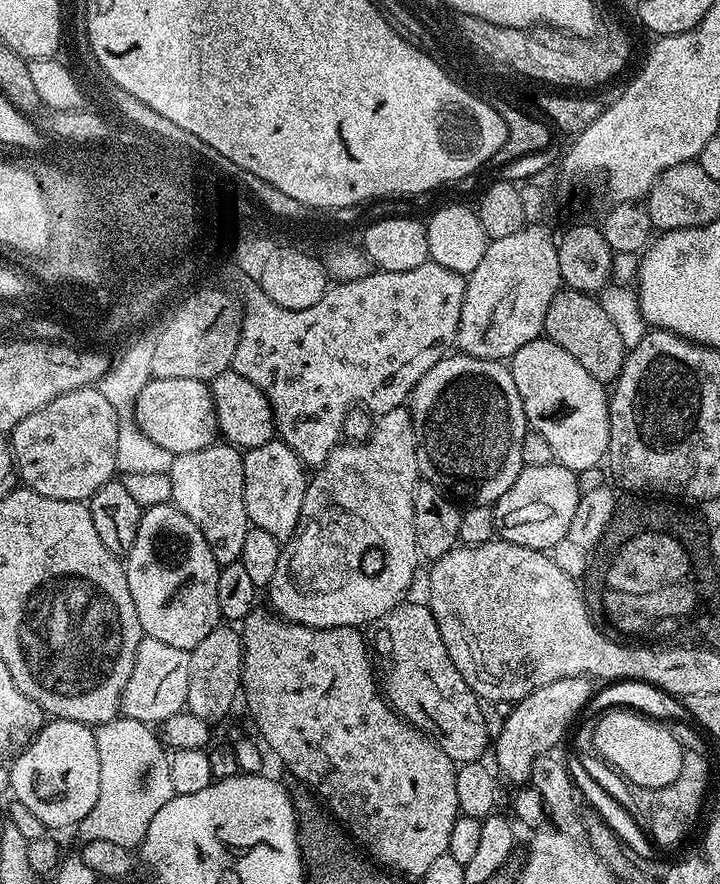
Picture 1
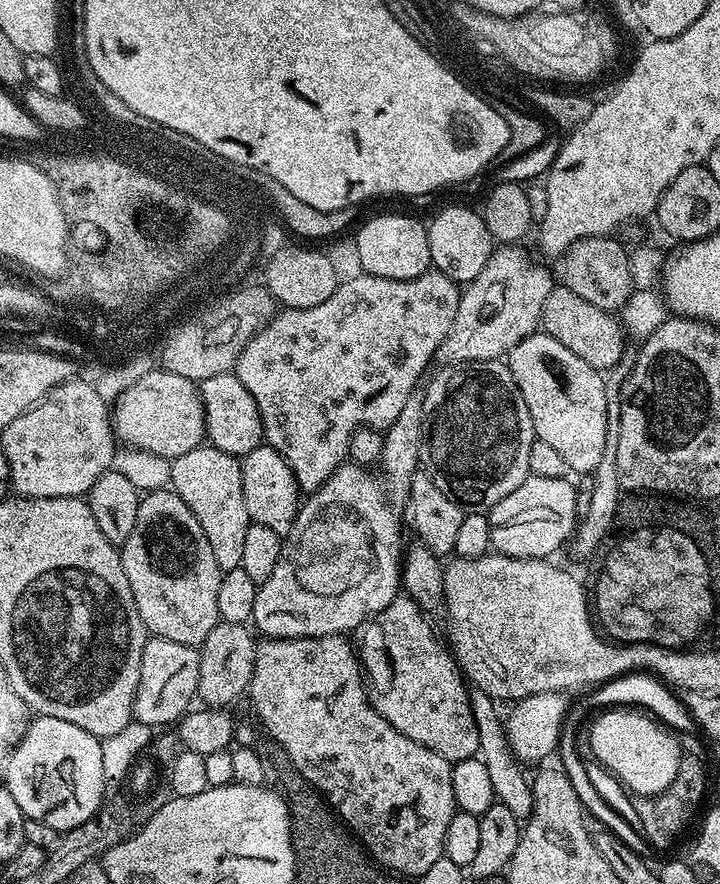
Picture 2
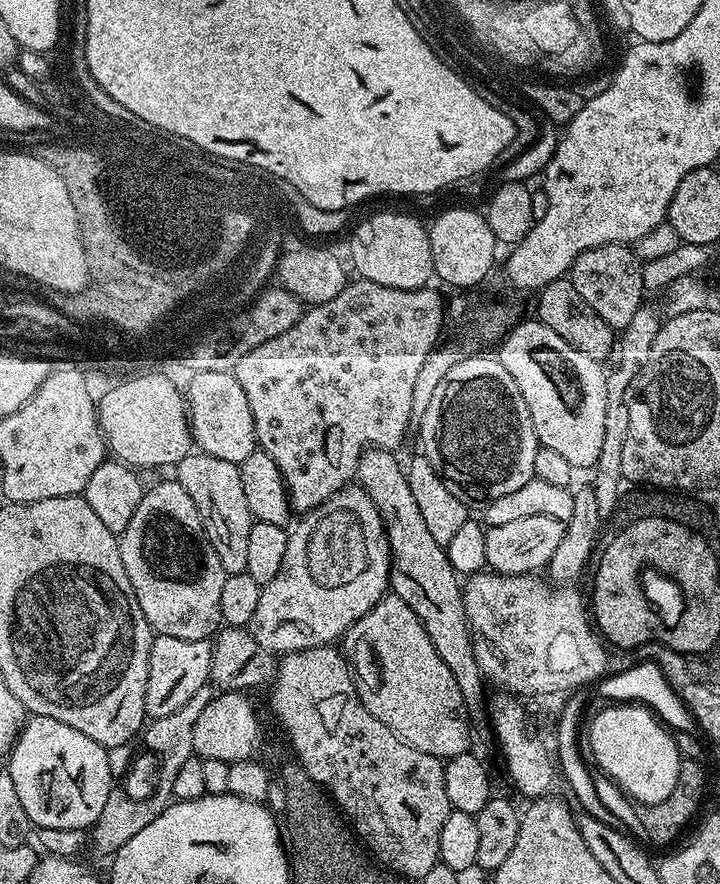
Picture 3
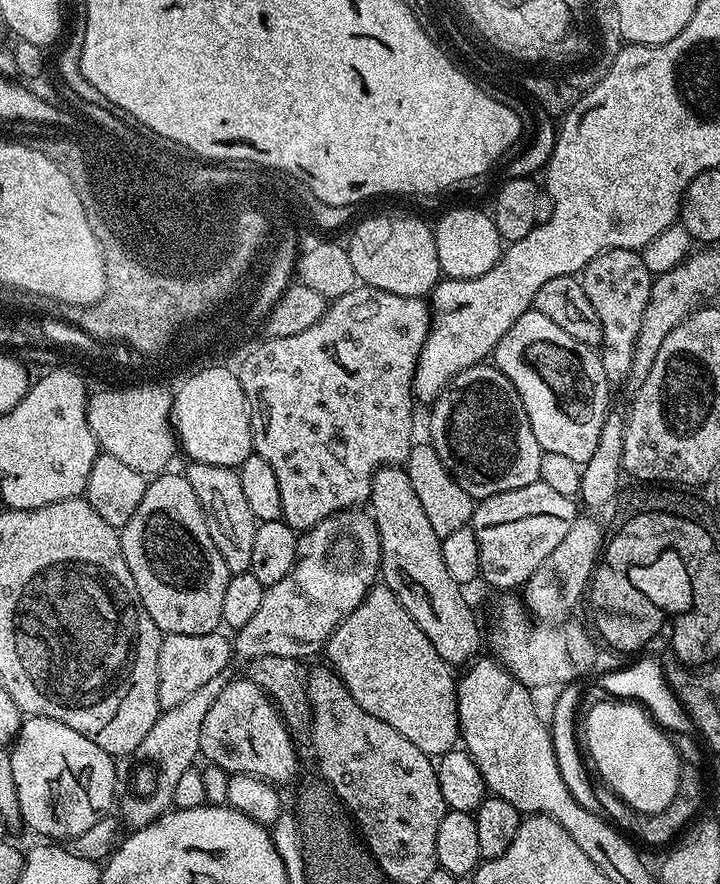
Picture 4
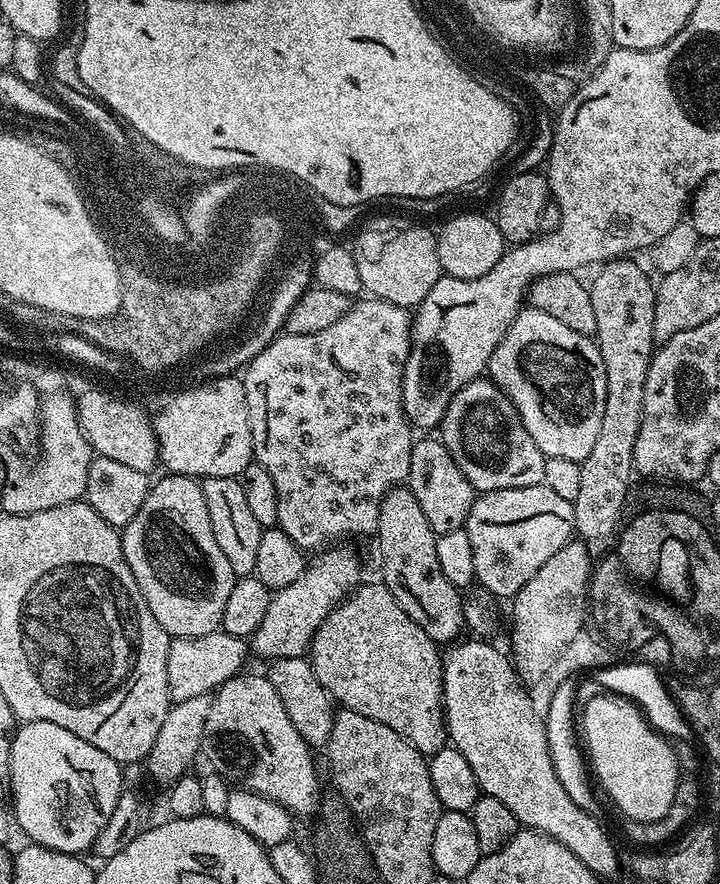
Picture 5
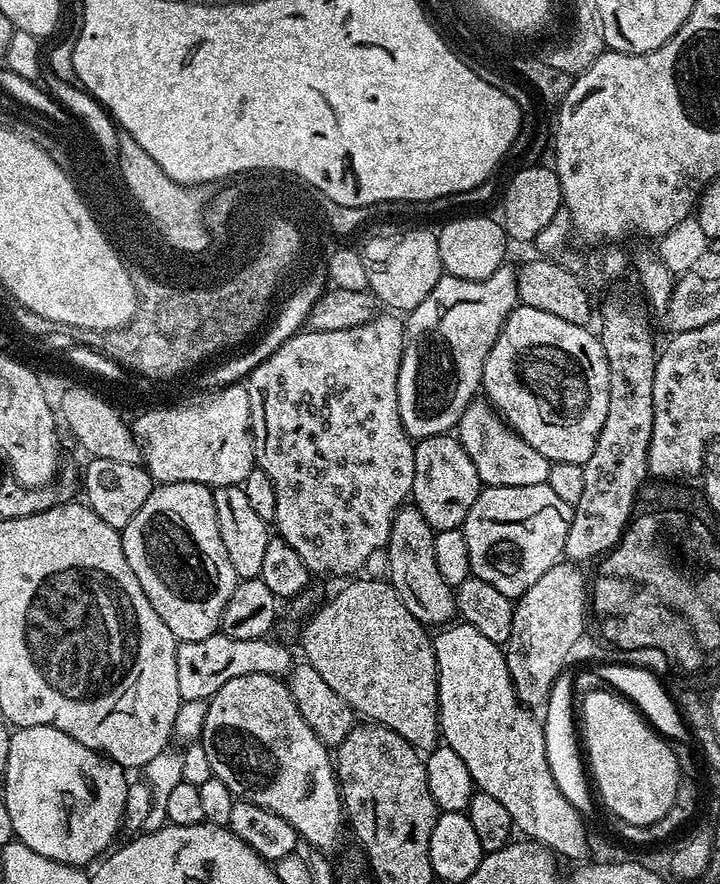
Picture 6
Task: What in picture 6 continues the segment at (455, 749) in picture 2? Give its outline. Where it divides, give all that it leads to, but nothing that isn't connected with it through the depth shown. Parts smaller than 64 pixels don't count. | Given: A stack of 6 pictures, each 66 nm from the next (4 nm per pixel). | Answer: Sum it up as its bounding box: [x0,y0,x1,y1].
[300,578,441,750]

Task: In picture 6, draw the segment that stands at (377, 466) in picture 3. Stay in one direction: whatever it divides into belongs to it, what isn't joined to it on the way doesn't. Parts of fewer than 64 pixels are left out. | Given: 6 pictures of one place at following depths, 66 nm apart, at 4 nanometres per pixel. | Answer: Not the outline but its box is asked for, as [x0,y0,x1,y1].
[386,506,457,626]

